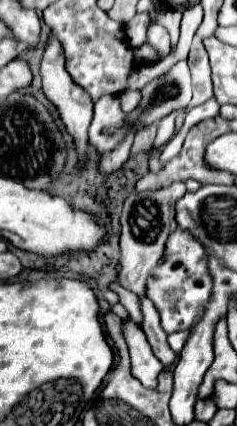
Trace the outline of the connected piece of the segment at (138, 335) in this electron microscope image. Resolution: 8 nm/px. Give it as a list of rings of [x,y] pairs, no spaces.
[[[134,321],[124,323],[124,335],[126,335],[126,343],[130,349],[130,361],[132,361],[132,375],[146,385],[148,389],[154,389],[154,385],[158,383],[156,377],[158,373],[164,369],[162,363],[154,357],[146,335],[142,333],[140,327],[136,327]]]

